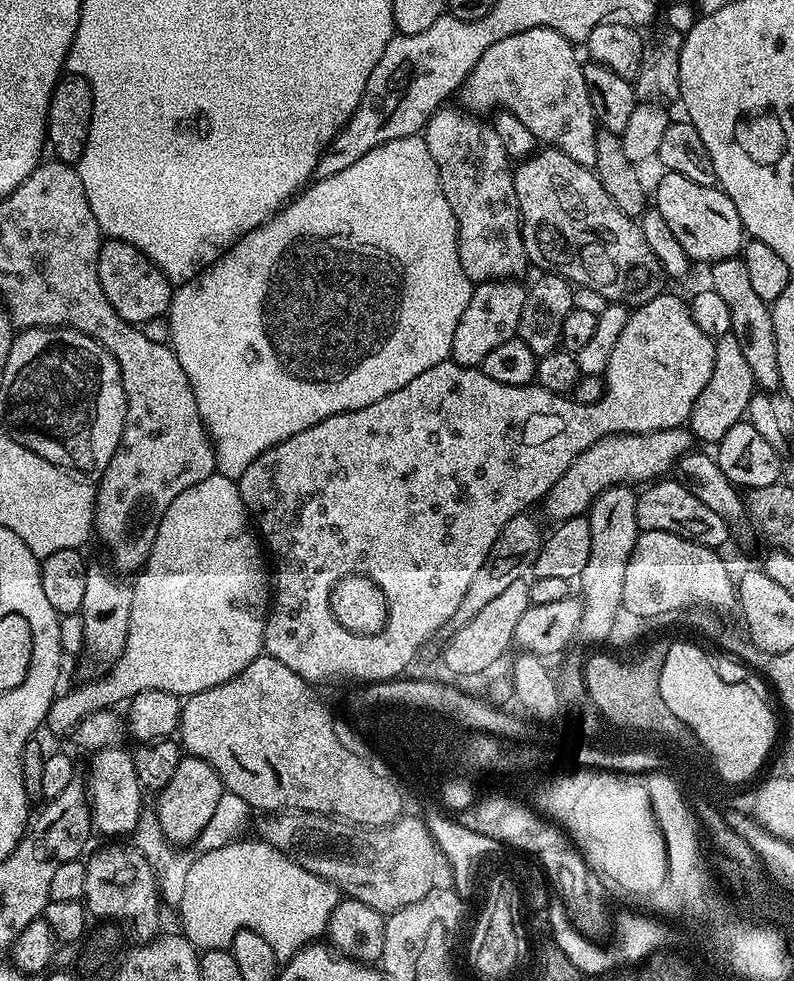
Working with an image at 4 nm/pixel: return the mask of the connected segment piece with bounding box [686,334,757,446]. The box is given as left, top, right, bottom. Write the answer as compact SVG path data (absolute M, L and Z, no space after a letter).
M729 334L715 337L715 342L714 374L710 374L710 382L706 382L702 394L698 394L698 402L694 402L694 410L686 425L697 441L705 440L711 446L719 445L726 430L745 419L748 403L757 391L756 379L754 374L750 374L750 366L742 355L742 346L738 346L738 338Z

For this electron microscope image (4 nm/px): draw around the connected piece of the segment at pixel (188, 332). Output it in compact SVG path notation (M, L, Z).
M423 135L394 138L374 150L370 150L370 154L362 154L362 158L358 158L358 162L354 162L354 166L346 166L346 170L341 170L338 174L330 174L330 178L322 178L309 183L299 195L289 200L267 224L262 224L254 231L247 232L244 239L237 240L213 264L207 265L194 279L183 281L172 293L172 306L166 313L168 325L172 327L170 347L175 352L178 362L182 362L182 370L186 370L186 378L190 378L190 386L194 390L194 398L198 402L198 414L216 446L216 467L219 475L238 478L246 470L246 466L250 466L250 462L254 462L254 458L258 458L278 442L282 442L294 434L302 434L302 430L310 430L310 426L314 426L334 414L362 410L362 406L370 406L374 402L378 402L378 398L386 398L386 394L394 394L394 390L402 390L402 386L406 386L406 382L418 378L418 374L424 373L425 370L430 370L430 366L438 366L444 360L449 359L452 355L454 330L458 330L458 318L462 318L462 310L466 310L466 306L470 302L473 287L473 280L468 277L466 270L462 270L462 262L458 258L458 230L456 229L454 210L450 210L450 202L446 202L446 194L442 194L440 168L434 162L434 158L430 158L430 150L426 146Z

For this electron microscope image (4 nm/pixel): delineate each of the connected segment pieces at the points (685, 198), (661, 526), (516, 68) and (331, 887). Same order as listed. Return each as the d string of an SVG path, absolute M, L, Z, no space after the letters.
M665 171L663 175L656 184L654 206L662 218L666 218L670 234L678 238L689 261L705 260L705 265L711 266L718 260L740 256L746 244L746 233L728 195L718 186L702 186L690 182L690 178L682 178L682 174Z
M660 478L649 483L644 490L636 498L636 521L641 532L662 530L717 550L723 549L723 544L730 540L728 523L714 514L706 502L698 502L698 498L694 498L694 494L690 494L690 490L679 479Z
M549 28L522 30L494 42L463 82L463 107L473 114L497 110L514 114L541 145L562 150L578 166L595 169L598 125L586 90L584 64L576 57L576 48L573 41Z
M237 838L218 850L200 852L193 859L190 871L186 874L186 891L182 893L178 909L180 924L184 927L181 928L182 934L198 950L207 950L228 948L239 928L249 928L262 934L262 938L270 942L276 957L287 962L301 948L325 935L330 914L334 914L334 910L340 905L342 893L336 885L306 870L267 840L244 839Z

